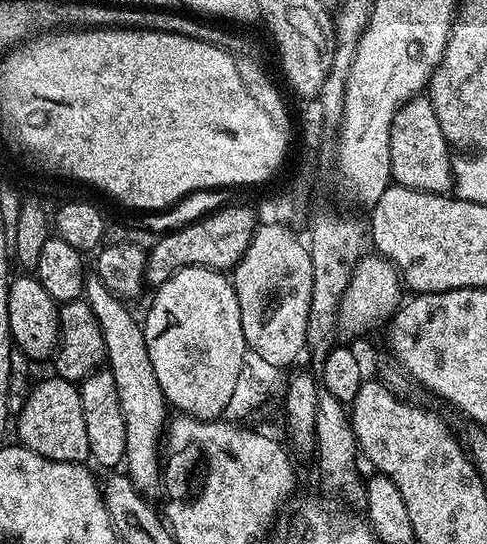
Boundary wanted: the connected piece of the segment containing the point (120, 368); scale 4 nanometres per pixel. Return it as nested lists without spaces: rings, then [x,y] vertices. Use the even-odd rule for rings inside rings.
[[[99,275],[86,276],[84,298],[92,305],[96,321],[104,333],[108,370],[116,377],[116,389],[120,393],[120,409],[124,413],[124,437],[126,438],[125,474],[129,475],[135,487],[143,493],[150,493],[163,482],[164,432],[168,426],[168,404],[160,381],[156,381],[156,369],[148,358],[148,345],[144,341],[142,323],[134,320],[127,304],[108,289]]]

